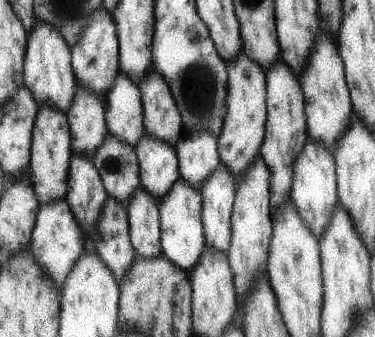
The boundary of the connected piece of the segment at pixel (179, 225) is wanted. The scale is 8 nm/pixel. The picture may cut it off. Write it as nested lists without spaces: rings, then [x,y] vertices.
[[[177,178],[171,190],[158,201],[158,218],[160,222],[160,248],[165,258],[183,270],[187,276],[191,274],[193,264],[197,262],[201,250],[205,246],[205,237],[201,222],[201,195],[193,190],[185,180]]]

